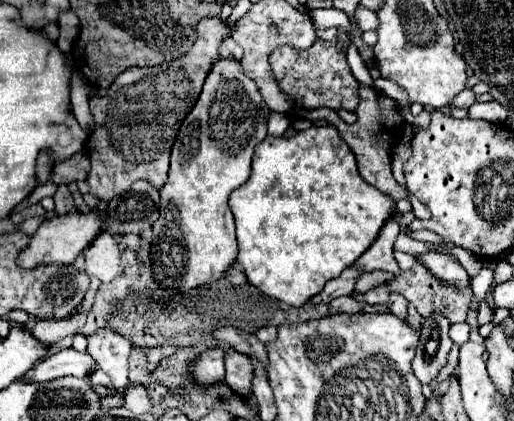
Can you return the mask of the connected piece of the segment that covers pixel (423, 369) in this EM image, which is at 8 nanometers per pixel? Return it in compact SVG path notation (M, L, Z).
M434 315L434 319L422 321L422 335L418 343L416 357L412 361L412 369L422 385L430 385L438 371L446 365L446 355L452 347L452 339L448 337L450 323L444 315Z

